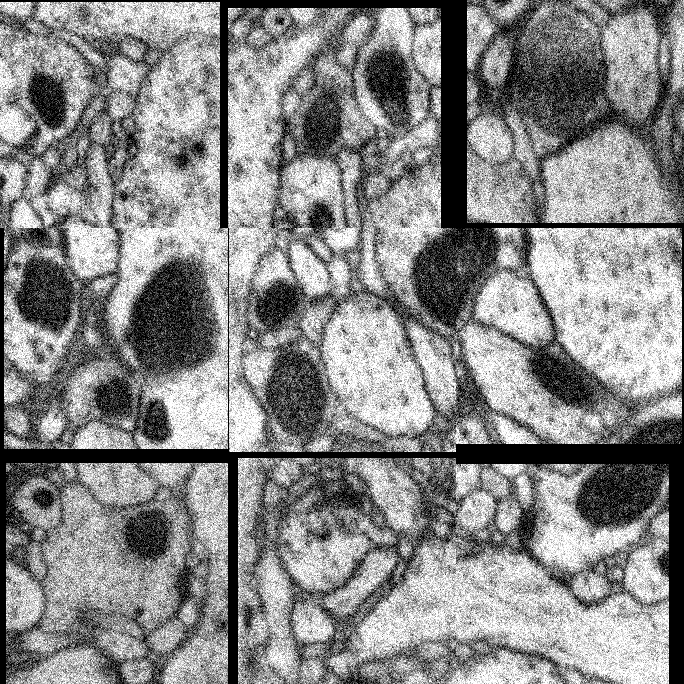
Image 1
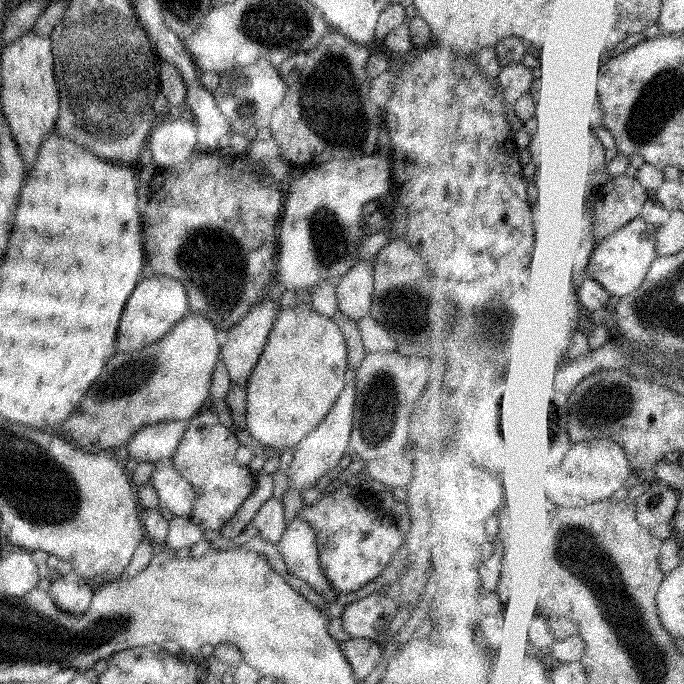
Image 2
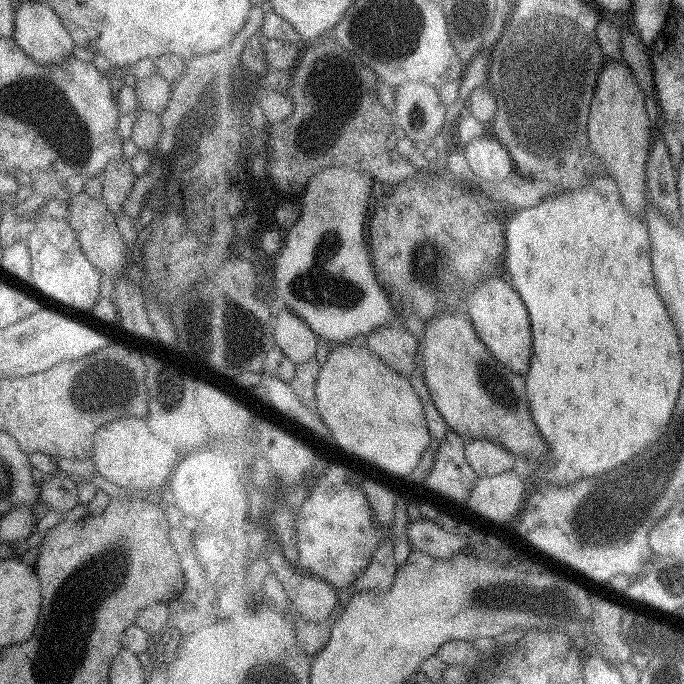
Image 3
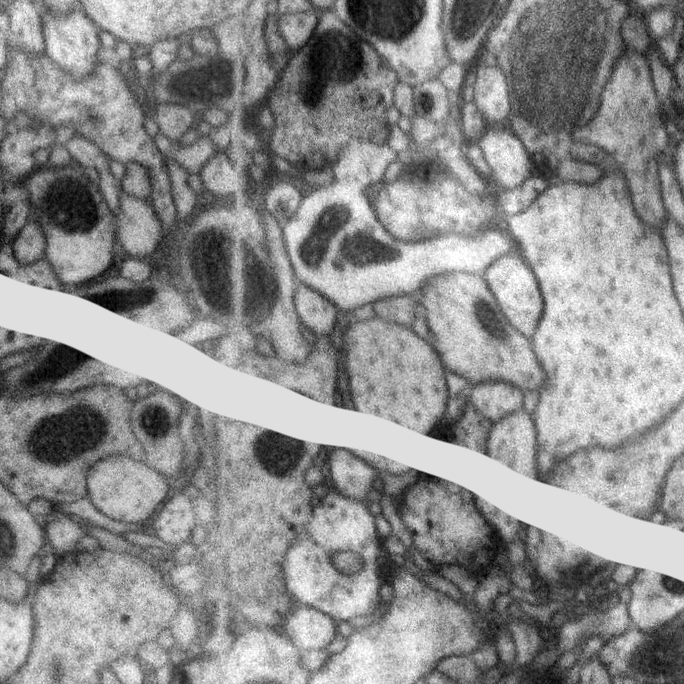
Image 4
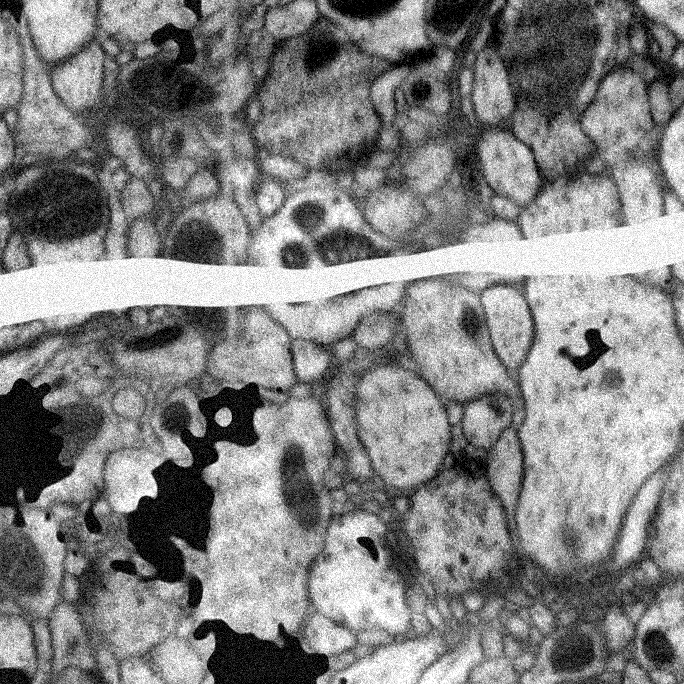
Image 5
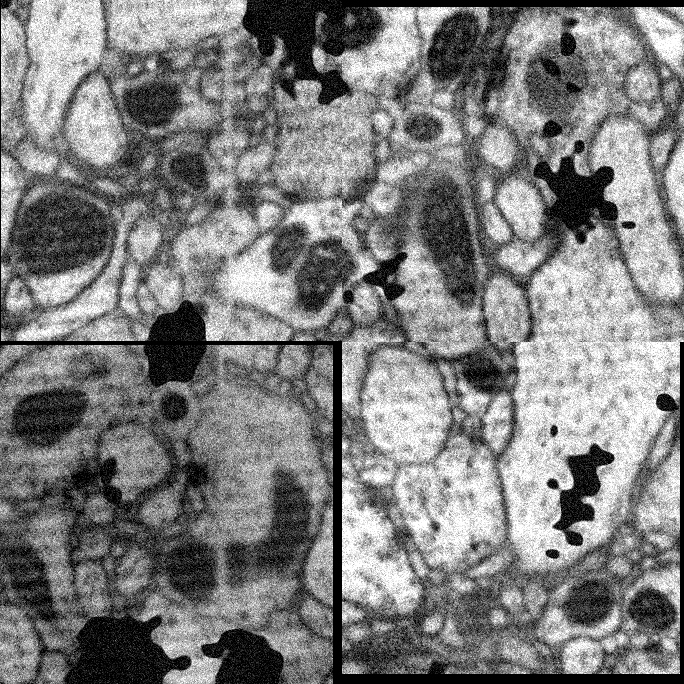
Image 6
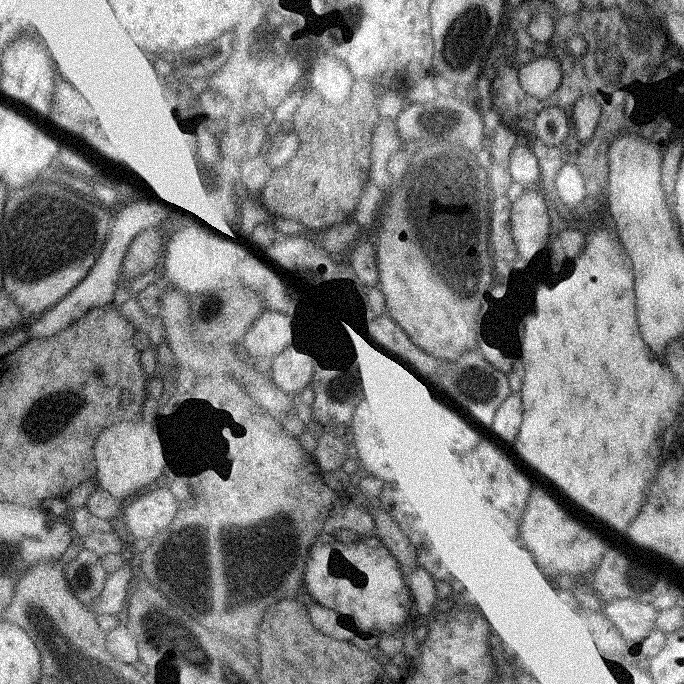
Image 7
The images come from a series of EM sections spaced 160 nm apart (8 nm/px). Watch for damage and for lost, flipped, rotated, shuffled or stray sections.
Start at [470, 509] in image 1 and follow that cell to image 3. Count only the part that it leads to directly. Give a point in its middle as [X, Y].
[495, 502]

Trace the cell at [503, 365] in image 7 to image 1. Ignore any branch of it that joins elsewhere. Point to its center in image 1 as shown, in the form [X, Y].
[507, 301]

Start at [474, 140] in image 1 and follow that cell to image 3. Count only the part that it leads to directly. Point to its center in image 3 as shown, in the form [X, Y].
[490, 159]

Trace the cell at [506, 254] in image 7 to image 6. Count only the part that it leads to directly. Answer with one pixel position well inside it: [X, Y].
[495, 226]

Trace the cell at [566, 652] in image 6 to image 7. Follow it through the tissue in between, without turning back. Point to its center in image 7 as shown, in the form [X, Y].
[637, 621]

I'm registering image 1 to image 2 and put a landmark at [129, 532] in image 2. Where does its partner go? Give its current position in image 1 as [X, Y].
[524, 541]

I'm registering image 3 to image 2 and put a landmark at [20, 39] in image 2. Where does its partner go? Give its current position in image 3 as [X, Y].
[623, 50]

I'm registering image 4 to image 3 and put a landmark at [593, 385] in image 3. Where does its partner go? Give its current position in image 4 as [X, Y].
[612, 344]

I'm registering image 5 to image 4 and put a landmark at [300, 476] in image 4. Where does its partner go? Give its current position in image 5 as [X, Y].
[309, 478]

